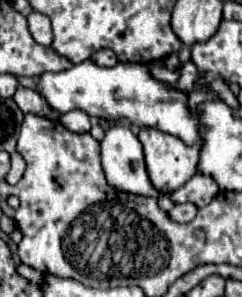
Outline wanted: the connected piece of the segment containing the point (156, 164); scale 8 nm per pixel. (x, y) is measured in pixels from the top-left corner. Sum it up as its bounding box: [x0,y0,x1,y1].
[139,127,203,193]

